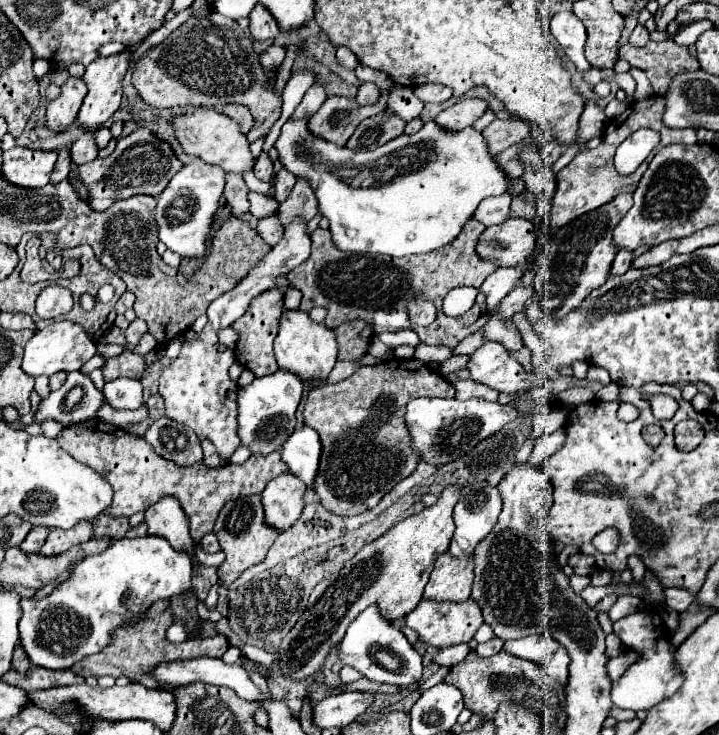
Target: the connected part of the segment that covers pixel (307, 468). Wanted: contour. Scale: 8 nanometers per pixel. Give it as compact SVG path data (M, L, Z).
M307 425L293 431L291 437L281 447L281 459L287 463L289 471L303 479L309 489L313 487L315 481L319 457L321 457L319 435Z

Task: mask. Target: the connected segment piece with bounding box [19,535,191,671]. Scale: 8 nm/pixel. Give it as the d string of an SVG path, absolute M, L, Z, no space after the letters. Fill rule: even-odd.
M137 537L117 539L99 555L85 557L71 573L69 579L61 581L47 597L23 599L23 615L19 619L19 643L23 645L29 661L35 667L45 669L71 669L83 657L95 655L113 641L113 633L127 625L133 617L145 613L155 601L171 599L191 591L191 561L187 553L175 551L163 537Z

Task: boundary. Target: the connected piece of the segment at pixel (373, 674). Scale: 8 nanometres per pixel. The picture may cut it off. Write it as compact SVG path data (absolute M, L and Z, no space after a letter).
M367 607L347 629L345 639L339 645L339 657L345 665L355 667L367 679L379 683L391 683L399 687L407 687L421 679L421 655L413 649L413 645L405 639L395 625L385 621L377 607Z

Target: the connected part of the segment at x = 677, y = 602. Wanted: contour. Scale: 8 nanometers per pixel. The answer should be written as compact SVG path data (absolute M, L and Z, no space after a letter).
M675 587L665 589L665 603L673 607L677 613L687 611L687 607L693 603L693 595L685 589L675 589Z

